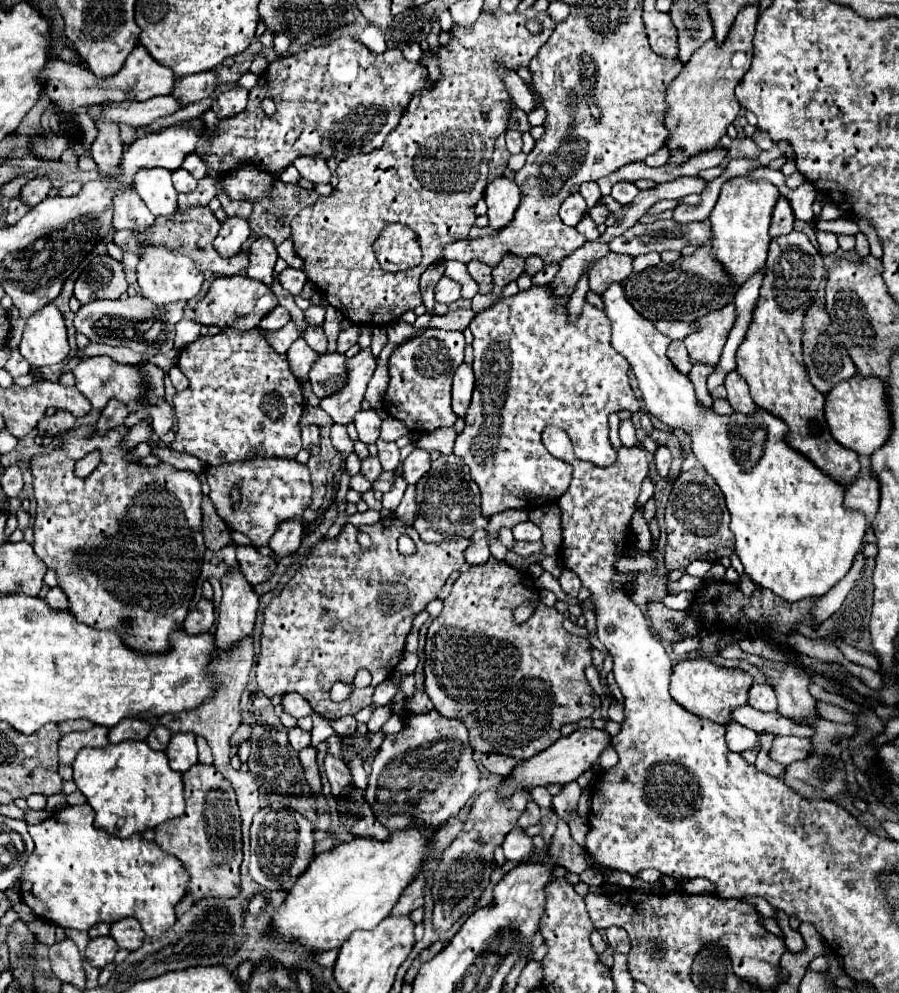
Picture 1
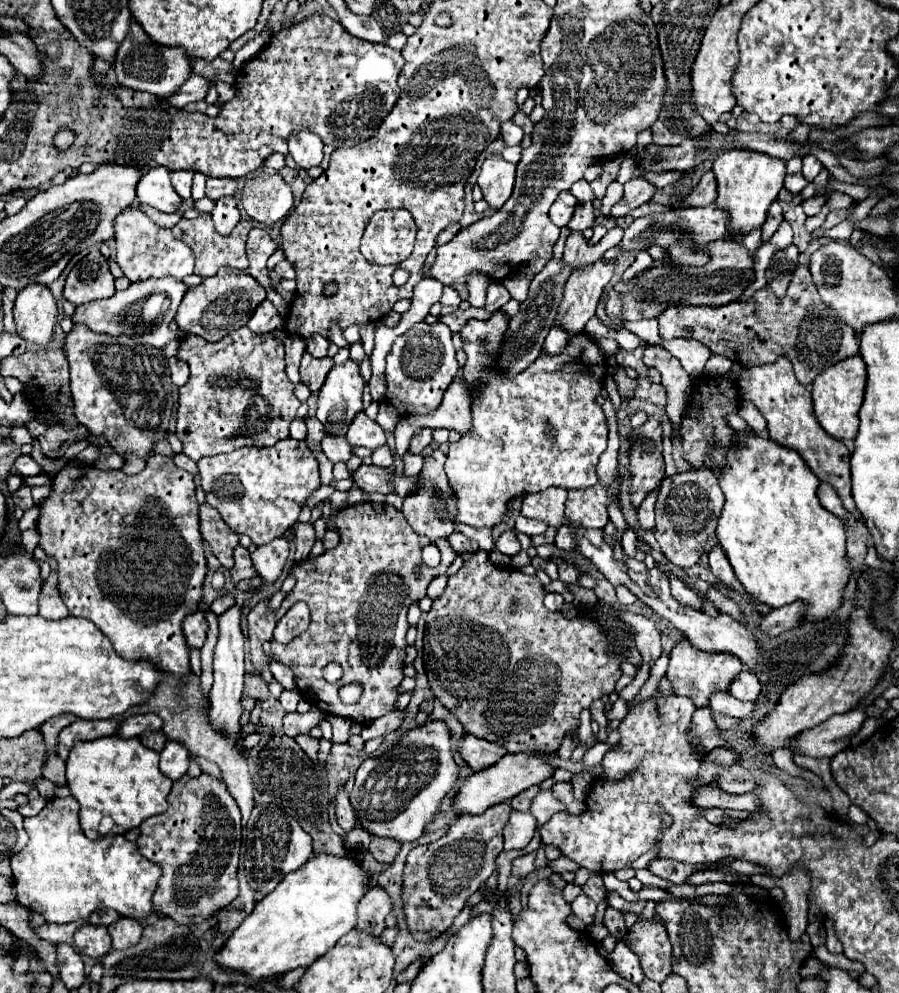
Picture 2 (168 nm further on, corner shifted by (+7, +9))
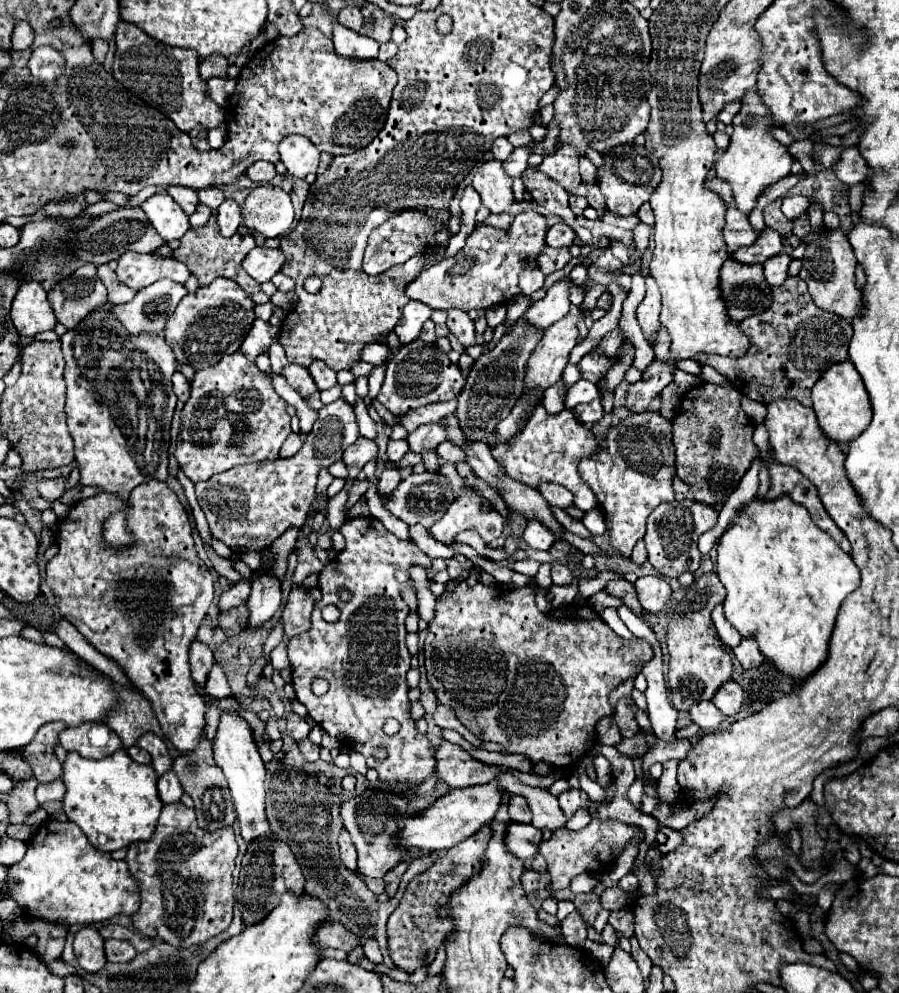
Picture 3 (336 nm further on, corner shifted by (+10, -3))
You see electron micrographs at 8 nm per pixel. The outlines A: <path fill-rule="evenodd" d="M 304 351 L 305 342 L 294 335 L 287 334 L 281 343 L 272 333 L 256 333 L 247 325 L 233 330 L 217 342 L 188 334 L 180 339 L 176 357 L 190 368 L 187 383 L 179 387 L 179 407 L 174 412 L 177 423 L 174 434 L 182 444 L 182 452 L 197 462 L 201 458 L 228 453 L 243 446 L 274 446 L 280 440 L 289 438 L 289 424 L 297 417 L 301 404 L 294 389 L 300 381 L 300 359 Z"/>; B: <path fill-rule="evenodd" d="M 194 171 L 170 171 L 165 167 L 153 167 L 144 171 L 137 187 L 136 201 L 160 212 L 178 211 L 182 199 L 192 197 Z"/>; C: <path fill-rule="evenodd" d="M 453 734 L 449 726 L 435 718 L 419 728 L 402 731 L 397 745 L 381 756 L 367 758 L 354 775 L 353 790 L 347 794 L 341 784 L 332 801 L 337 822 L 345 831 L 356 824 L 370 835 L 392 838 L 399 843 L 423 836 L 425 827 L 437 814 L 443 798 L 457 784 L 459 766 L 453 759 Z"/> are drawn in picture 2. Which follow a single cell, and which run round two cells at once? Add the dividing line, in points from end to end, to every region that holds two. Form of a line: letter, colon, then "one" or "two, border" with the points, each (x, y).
A: two, border (283, 343), (285, 373), (295, 384)
B: two, border (170, 171), (169, 178), (172, 188), (182, 198)
C: two, border (349, 794), (348, 798), (357, 823)

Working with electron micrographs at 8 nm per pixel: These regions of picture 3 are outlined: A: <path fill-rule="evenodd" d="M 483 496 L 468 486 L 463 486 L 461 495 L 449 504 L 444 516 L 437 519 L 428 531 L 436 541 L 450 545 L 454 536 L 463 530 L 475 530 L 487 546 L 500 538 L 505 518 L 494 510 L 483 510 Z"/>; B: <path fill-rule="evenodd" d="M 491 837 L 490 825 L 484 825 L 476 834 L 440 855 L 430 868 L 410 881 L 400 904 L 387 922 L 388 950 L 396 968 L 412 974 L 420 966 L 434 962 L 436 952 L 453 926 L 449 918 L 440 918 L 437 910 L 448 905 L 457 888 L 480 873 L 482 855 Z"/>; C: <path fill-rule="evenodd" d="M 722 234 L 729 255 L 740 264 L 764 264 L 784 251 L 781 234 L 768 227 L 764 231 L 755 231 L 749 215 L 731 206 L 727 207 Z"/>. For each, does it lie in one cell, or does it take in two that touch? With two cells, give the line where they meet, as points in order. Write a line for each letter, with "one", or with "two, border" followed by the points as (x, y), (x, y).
A: one
B: one
C: two, border (761, 231), (760, 235), (752, 243), (738, 247), (730, 255)

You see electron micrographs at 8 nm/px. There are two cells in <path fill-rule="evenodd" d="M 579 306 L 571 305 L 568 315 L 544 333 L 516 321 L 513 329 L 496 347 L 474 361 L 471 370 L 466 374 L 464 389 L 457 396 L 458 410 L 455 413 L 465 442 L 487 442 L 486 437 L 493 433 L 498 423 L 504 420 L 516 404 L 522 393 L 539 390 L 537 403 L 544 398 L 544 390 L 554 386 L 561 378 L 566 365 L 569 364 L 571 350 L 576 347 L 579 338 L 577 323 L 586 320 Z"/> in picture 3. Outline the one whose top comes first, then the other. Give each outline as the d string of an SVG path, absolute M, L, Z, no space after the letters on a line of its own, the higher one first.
M571 305L568 315L557 320L550 328L547 328L539 344L534 348L530 359L528 359L527 375L524 378L523 391L526 393L530 392L530 390L539 390L540 396L538 396L537 403L541 403L543 400L544 390L550 388L550 386L554 386L562 378L564 369L569 364L571 350L576 347L576 340L579 338L577 323L586 320L586 318L586 314L583 314L579 306Z
M516 321L513 329L496 347L474 361L471 370L466 374L464 389L457 396L458 410L455 413L465 442L487 442L486 437L493 433L498 423L504 420L522 396L524 378L527 375L527 363L530 355L539 344L543 333Z

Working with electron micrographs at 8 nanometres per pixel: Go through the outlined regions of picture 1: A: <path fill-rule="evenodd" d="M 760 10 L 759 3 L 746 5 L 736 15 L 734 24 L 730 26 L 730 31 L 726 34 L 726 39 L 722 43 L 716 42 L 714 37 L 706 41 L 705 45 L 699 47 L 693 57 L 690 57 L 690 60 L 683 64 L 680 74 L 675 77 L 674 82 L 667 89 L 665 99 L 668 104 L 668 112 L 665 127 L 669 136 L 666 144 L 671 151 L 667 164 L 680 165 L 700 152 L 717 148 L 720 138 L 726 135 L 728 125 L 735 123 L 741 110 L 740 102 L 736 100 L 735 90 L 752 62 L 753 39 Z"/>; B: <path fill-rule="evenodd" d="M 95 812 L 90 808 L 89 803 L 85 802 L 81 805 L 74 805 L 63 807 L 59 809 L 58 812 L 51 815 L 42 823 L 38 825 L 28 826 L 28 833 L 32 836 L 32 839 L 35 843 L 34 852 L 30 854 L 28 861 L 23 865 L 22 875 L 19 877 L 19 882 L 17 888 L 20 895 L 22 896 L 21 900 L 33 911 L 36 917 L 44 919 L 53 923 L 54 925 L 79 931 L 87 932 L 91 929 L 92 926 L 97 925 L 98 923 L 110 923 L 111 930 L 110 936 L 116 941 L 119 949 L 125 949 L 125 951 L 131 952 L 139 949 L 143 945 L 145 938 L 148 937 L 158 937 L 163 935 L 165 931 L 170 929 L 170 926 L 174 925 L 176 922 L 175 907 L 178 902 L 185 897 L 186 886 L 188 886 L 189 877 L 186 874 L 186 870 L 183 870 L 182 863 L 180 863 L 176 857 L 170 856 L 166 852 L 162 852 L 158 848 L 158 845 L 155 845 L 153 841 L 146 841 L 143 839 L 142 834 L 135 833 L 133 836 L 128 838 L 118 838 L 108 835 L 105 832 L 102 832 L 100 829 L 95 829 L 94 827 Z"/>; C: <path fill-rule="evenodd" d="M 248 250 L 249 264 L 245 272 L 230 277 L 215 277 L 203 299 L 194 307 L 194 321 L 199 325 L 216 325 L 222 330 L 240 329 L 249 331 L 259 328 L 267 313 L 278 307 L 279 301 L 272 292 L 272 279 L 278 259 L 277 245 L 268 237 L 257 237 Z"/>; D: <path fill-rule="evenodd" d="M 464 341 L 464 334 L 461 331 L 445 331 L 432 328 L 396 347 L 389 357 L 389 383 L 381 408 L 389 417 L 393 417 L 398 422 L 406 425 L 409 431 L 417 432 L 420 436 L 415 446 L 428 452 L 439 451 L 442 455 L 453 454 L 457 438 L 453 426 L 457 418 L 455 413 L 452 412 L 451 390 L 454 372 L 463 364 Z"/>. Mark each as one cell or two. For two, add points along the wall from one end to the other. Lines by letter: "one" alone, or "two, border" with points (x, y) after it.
A: one
B: two, border (110, 923), (122, 918), (132, 917), (147, 935)
C: two, border (244, 273), (257, 279), (270, 287)
D: two, border (452, 427), (441, 427), (420, 435)

